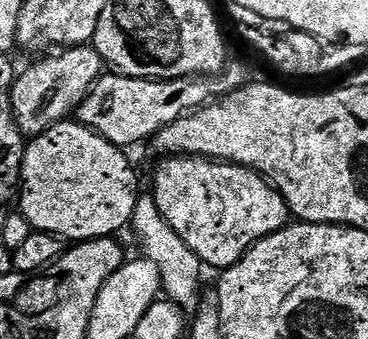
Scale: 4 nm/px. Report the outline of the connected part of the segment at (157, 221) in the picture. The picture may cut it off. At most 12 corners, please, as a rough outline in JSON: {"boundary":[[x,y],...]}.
{"boundary":[[151,193],[132,220],[165,298],[192,317],[204,264],[158,211]]}

